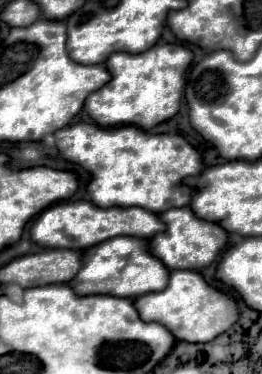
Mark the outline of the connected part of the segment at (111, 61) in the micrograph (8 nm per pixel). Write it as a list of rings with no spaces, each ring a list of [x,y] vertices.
[[[156,43],[144,53],[116,53],[106,59],[106,69],[112,79],[88,95],[84,109],[102,127],[112,125],[136,125],[140,129],[152,129],[158,123],[174,117],[184,93],[184,73],[192,61],[192,53],[178,43]]]

